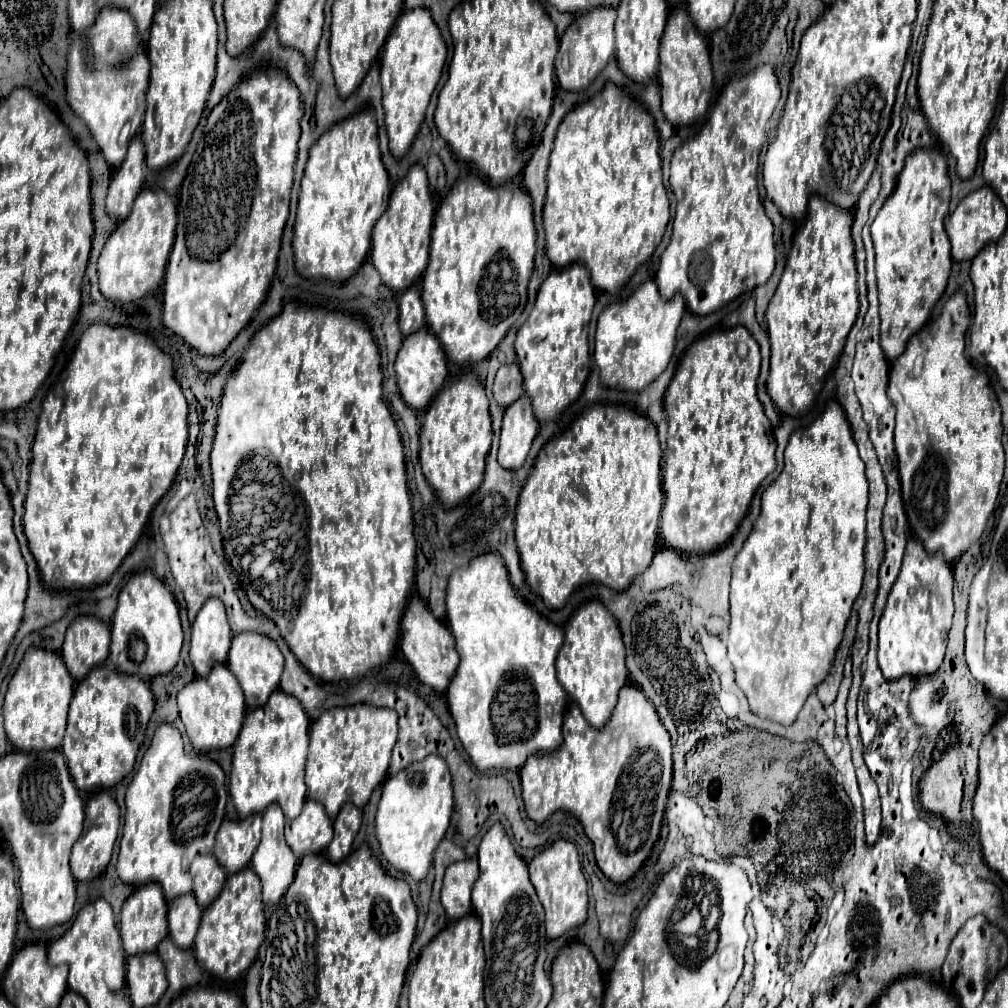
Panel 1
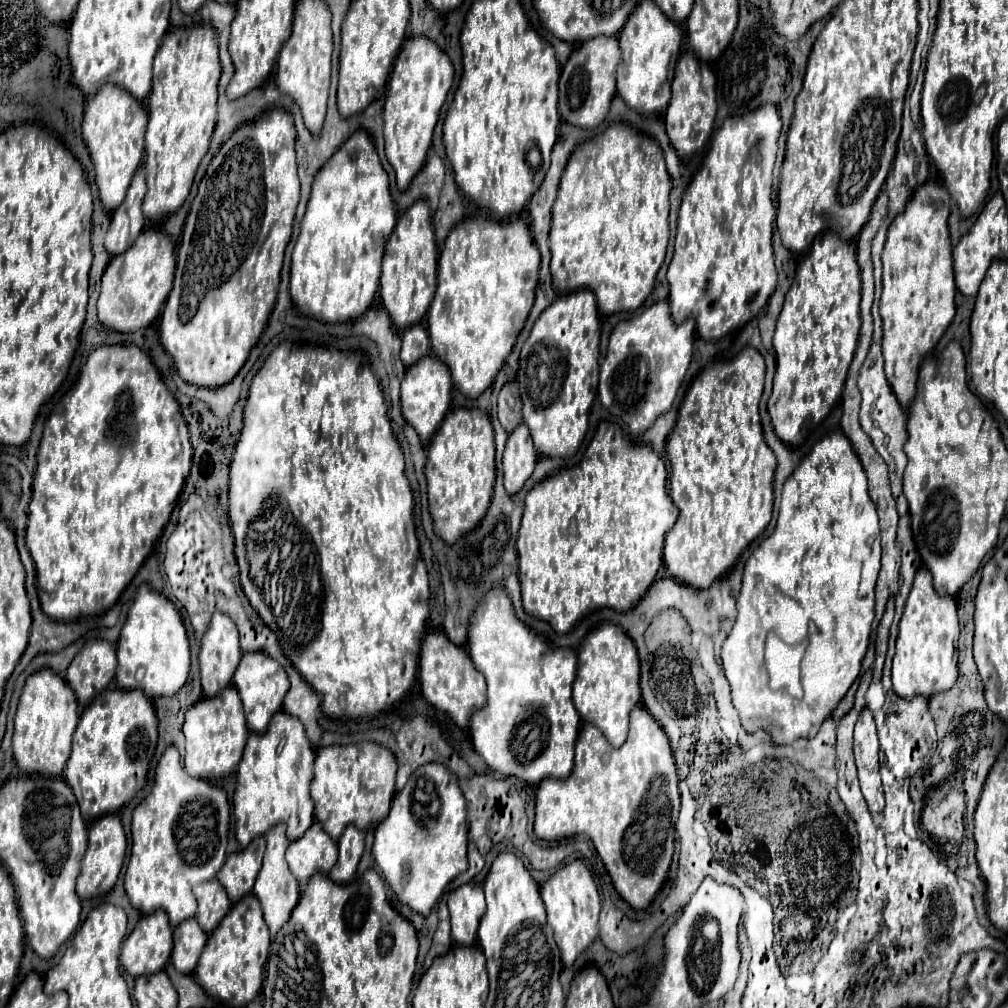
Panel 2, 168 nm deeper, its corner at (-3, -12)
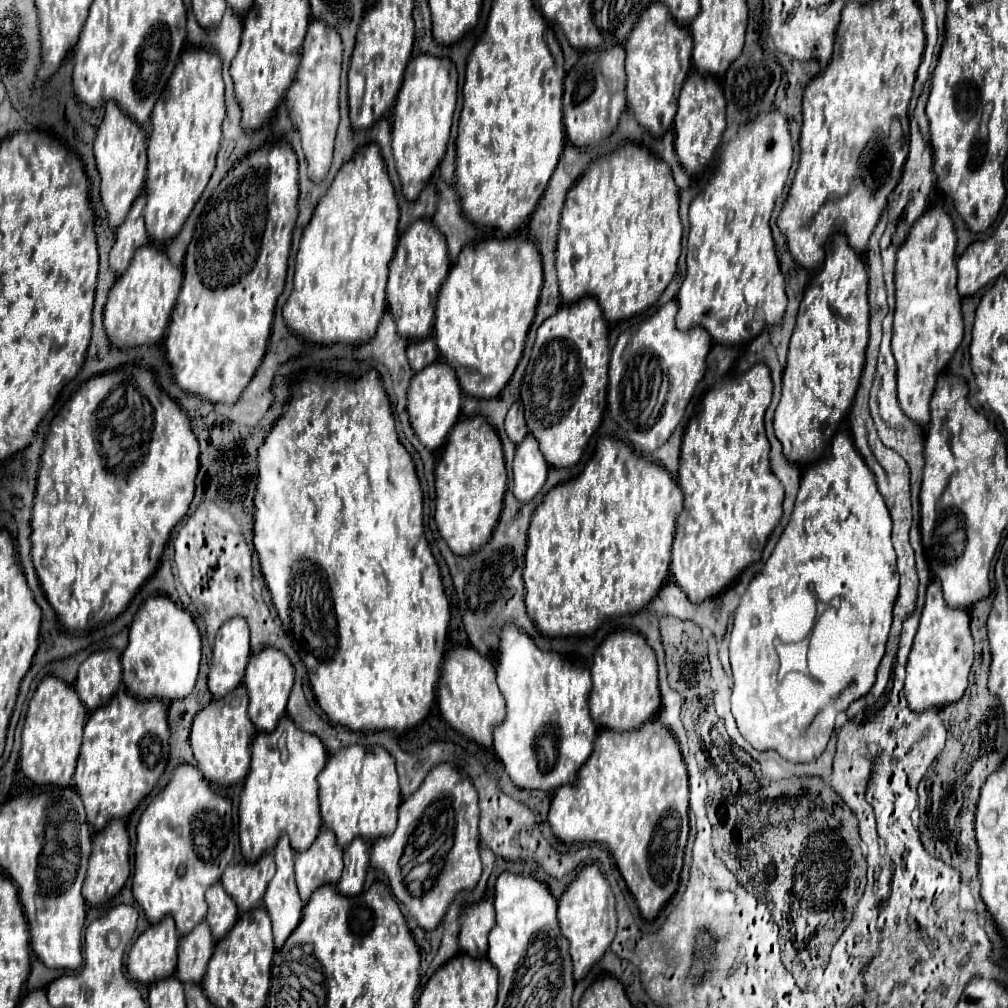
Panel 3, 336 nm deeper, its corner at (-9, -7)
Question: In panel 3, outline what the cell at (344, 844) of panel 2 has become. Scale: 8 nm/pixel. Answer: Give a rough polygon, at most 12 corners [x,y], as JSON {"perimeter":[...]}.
{"perimeter":[[362,837],[344,847],[342,895],[362,891],[370,851]]}

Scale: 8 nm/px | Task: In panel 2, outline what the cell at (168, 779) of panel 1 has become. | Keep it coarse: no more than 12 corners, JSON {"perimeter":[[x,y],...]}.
{"perimeter":[[170,746],[132,814],[130,904],[196,916],[230,804]]}

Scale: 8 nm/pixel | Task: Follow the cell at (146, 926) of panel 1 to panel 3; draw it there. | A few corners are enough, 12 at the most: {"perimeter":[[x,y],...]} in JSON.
{"perimeter":[[170,915],[132,945],[126,967],[142,983],[174,975],[178,931]]}

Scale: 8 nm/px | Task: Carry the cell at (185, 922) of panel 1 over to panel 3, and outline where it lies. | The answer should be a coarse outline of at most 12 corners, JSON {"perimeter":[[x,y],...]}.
{"perimeter":[[206,921],[180,939],[178,979],[200,983],[214,937]]}

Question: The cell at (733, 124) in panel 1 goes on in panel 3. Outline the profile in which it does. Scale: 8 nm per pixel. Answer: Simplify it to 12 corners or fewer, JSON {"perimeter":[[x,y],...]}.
{"perimeter":[[780,111],[742,123],[690,203],[676,327],[782,321]]}

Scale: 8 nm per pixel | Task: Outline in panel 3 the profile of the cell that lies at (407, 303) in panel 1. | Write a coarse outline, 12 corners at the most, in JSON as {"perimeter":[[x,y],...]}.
{"perimeter":[[432,337],[410,341],[408,361],[414,371],[438,357]]}

